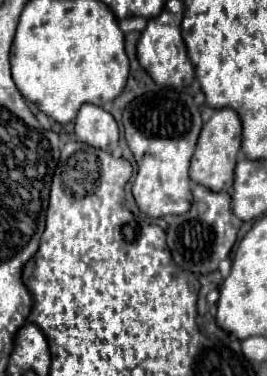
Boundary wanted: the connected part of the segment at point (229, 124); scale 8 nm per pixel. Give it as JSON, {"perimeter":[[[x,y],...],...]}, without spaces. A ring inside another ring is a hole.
{"perimeter":[[[231,108],[215,110],[213,116],[203,124],[203,130],[199,134],[199,142],[189,168],[191,180],[205,186],[211,192],[231,192],[239,148],[241,148],[241,120],[237,112]]]}

